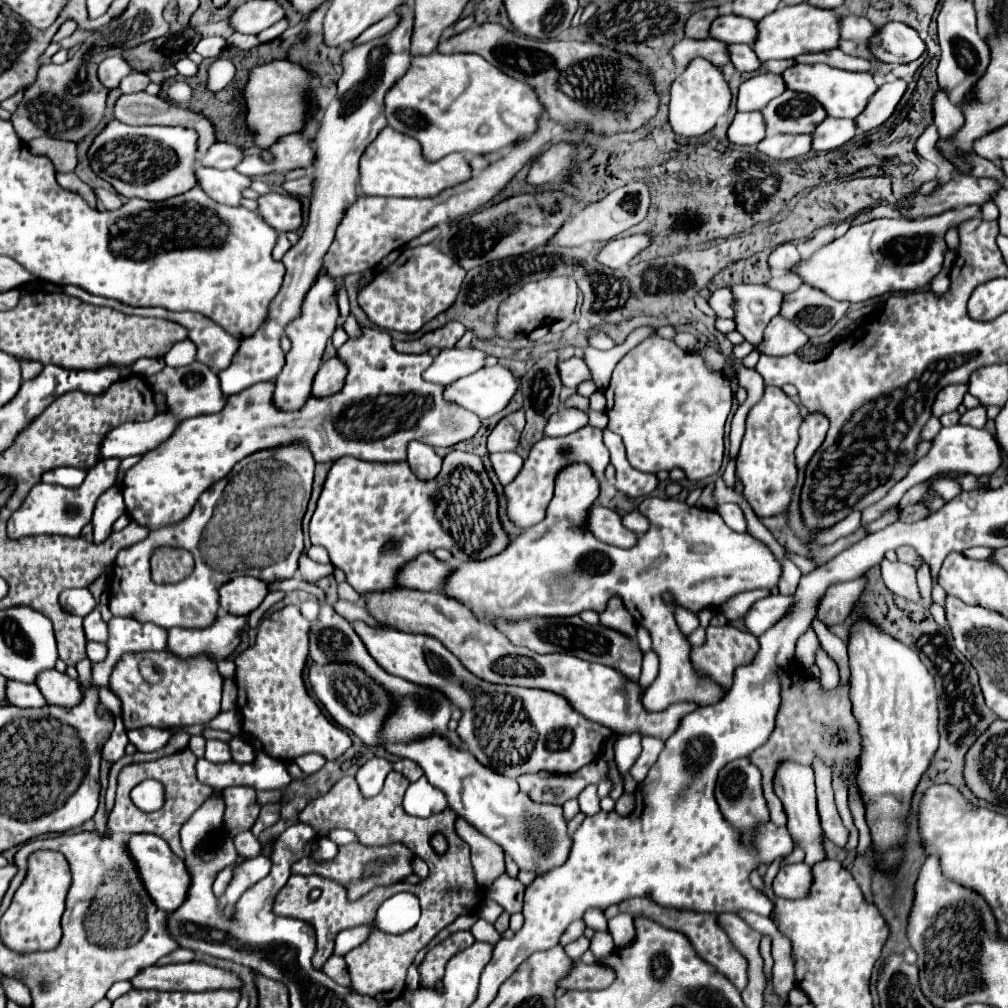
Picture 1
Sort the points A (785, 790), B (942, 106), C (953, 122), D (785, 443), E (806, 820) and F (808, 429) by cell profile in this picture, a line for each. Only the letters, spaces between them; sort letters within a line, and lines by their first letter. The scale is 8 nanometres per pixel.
A E
B C
D
F

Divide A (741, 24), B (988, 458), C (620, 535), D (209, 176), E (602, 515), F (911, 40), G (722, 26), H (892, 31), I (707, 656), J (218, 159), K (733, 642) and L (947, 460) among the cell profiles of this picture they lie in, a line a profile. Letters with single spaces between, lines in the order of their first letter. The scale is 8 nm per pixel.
A G
B L
C E
D
F H
I K
J

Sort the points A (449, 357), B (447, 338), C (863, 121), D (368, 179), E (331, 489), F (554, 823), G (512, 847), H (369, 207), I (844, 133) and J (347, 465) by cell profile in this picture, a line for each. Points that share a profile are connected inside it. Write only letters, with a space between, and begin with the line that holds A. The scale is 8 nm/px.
A
B
C
D
E J
F G
H
I

